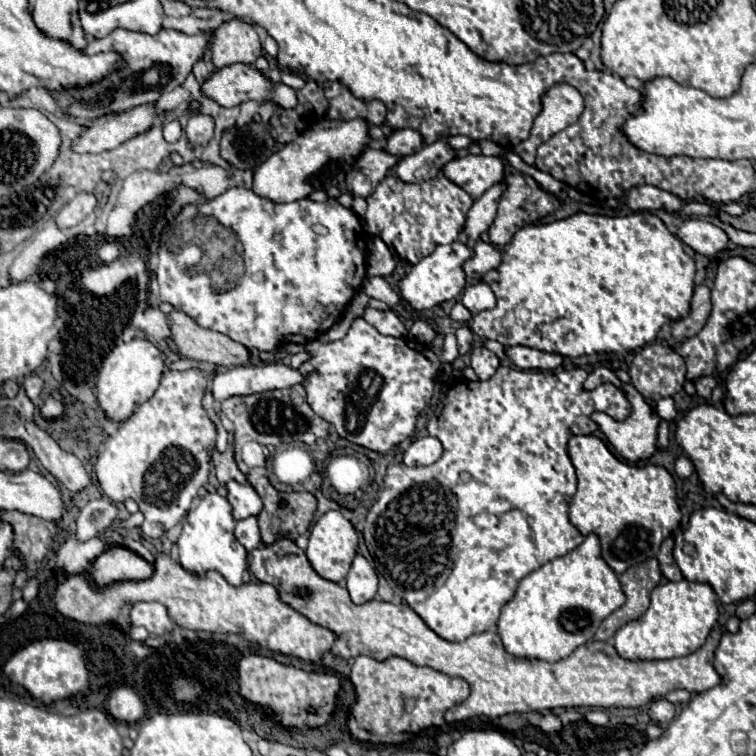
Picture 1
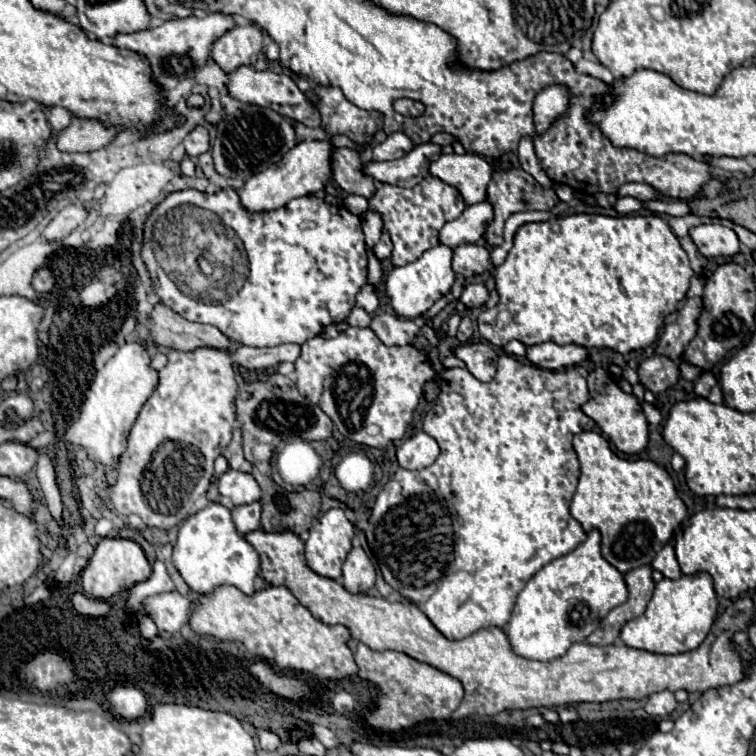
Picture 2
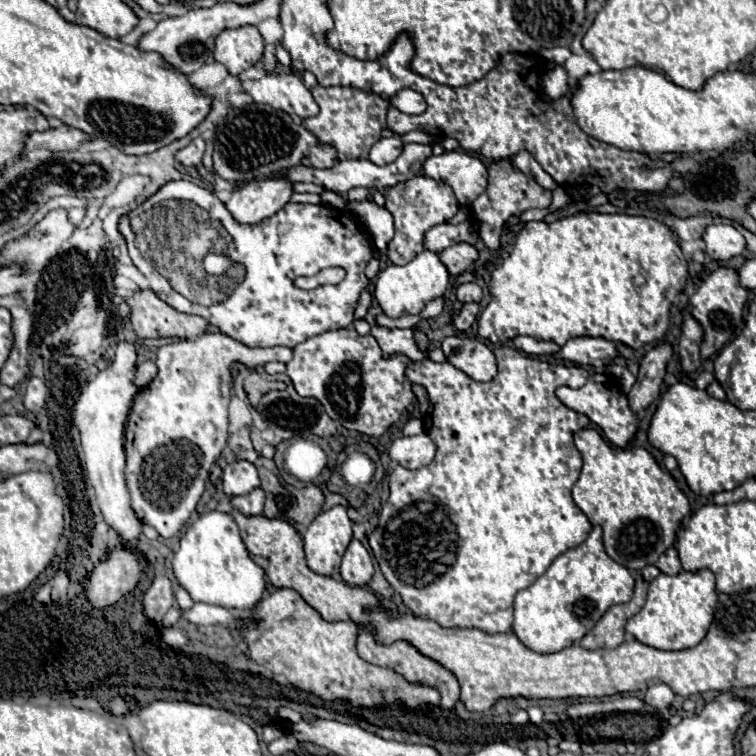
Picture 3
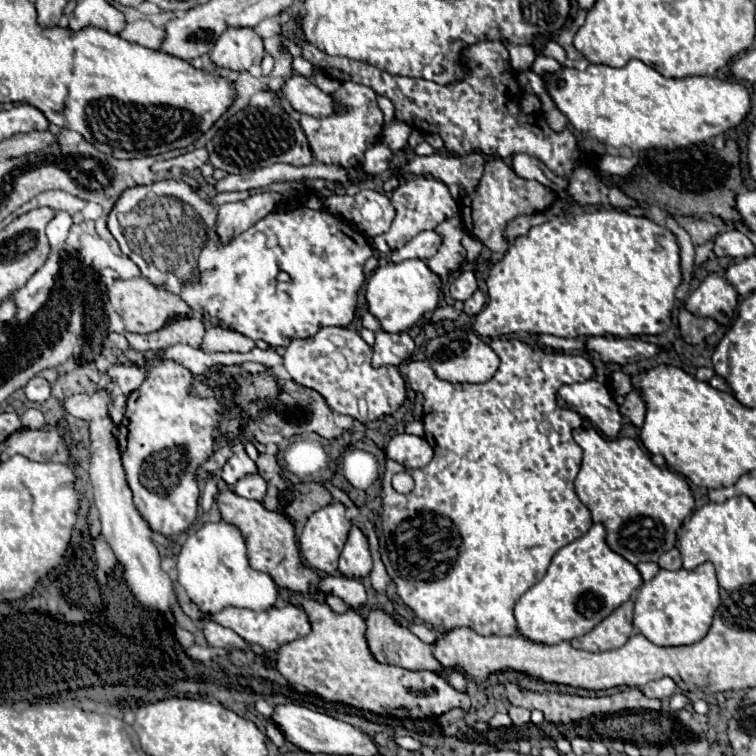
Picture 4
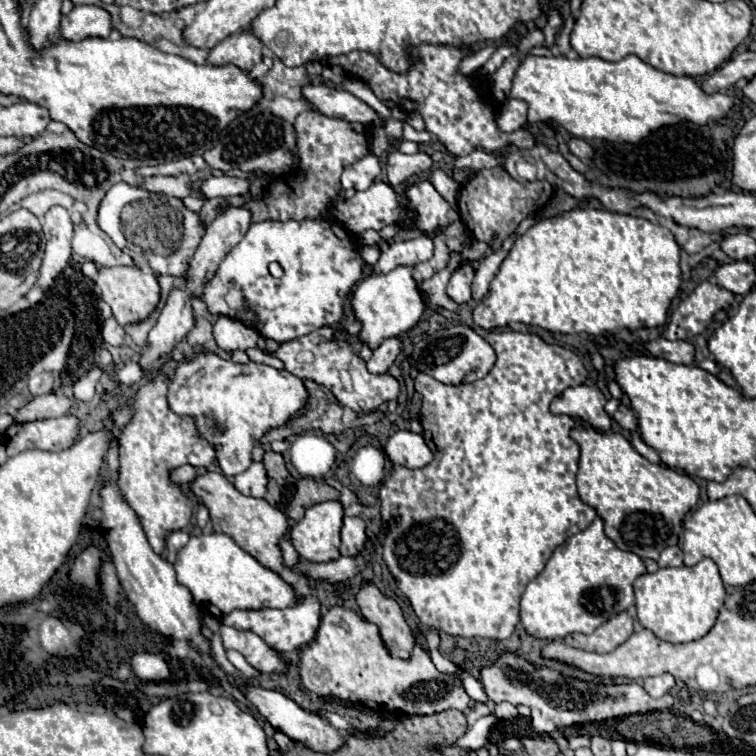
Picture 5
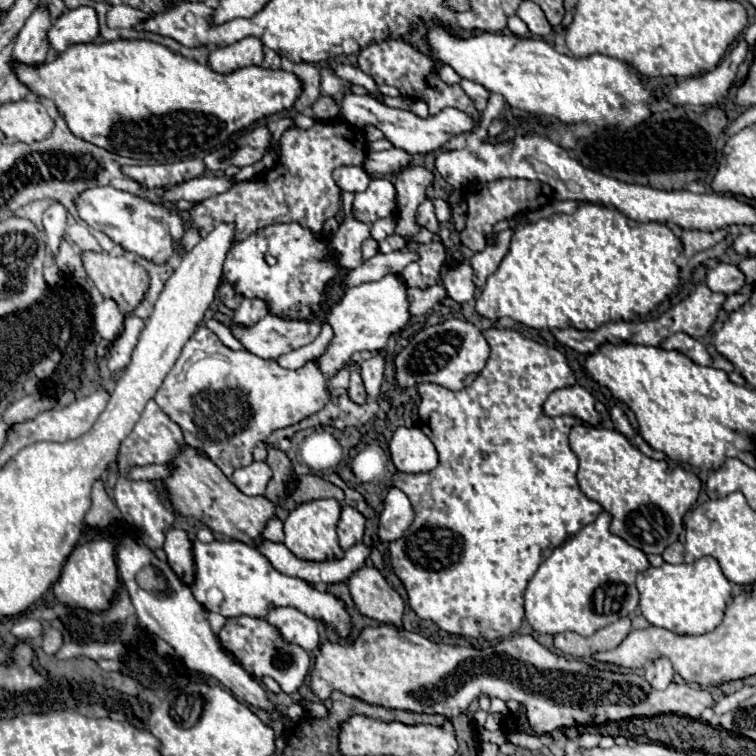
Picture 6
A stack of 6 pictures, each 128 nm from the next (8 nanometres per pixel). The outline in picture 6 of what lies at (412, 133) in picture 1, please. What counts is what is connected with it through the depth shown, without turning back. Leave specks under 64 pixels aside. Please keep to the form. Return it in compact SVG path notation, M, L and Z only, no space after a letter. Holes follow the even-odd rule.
M340 166L334 172L334 180L344 192L364 192L370 184L370 174L362 166Z

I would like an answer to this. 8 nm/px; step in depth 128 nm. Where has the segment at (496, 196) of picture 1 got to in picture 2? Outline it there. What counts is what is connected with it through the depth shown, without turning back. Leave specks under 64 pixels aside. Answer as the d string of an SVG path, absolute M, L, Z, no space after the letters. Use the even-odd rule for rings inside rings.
M488 200L472 204L462 212L460 220L444 224L444 228L440 230L440 242L452 248L462 244L474 244L484 236L486 226L490 222L492 222L492 204L488 204Z

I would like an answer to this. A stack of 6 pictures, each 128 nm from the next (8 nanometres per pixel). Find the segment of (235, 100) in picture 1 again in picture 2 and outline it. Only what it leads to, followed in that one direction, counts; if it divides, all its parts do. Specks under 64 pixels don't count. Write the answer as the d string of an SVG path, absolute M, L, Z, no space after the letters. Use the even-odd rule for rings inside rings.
M240 66L238 70L228 74L228 94L232 98L236 98L238 102L246 102L246 104L256 104L256 106L264 106L264 108L272 108L274 112L280 112L282 116L288 116L296 122L302 122L304 126L310 128L318 128L320 126L320 114L316 110L316 106L306 100L304 92L298 90L298 86L294 84L294 80L286 74L274 74L270 70L258 72L252 66Z

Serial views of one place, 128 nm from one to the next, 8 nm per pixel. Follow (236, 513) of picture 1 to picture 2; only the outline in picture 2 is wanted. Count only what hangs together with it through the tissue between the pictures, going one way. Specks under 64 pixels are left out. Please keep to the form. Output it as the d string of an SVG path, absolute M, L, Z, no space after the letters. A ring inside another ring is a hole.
M228 470L226 474L220 476L218 490L222 496L230 498L234 506L258 502L262 496L262 490L258 482L252 478L252 474L244 474L236 470Z

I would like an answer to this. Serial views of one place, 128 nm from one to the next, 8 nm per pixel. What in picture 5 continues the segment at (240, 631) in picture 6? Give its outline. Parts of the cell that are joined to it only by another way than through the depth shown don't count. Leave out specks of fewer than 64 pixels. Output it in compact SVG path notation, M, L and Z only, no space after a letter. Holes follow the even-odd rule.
M220 624L220 638L226 650L228 648L238 650L246 658L246 662L252 664L260 672L284 672L286 670L286 664L282 662L280 654L268 648L268 644L252 632L240 632L236 628Z

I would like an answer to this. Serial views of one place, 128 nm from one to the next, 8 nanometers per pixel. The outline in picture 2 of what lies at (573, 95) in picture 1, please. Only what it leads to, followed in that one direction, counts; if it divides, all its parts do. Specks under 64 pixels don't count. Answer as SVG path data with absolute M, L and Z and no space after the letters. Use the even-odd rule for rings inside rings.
M552 84L536 94L534 100L534 126L536 132L546 132L560 116L568 112L568 88ZM528 142L528 144L520 144L520 148L518 148L518 160L520 160L520 166L528 172L528 174L532 174L542 186L552 186L552 180L546 176L546 172L542 170L542 166L538 164L538 158L536 158L536 154L534 154L534 146L532 146L532 142Z

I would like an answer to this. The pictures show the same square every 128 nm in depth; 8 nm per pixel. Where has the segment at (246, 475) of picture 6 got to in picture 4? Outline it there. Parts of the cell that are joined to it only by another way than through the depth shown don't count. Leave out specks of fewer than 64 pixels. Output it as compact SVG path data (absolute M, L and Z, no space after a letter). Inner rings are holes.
M252 474L252 476L242 478L242 480L234 486L234 492L236 492L238 496L242 496L242 498L262 502L264 496L266 496L266 482L264 482L264 478L260 478L258 474Z

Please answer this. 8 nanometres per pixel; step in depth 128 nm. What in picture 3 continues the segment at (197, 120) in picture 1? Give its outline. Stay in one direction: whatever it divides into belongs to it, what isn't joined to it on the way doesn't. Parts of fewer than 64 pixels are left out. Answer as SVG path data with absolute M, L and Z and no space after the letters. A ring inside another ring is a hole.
M194 138L186 148L178 150L176 158L178 158L184 166L196 166L196 164L202 162L204 150L206 150L206 142L204 142L202 138Z

